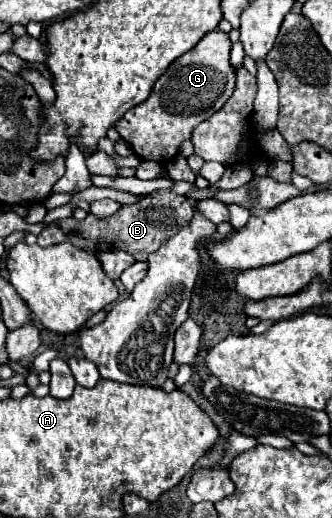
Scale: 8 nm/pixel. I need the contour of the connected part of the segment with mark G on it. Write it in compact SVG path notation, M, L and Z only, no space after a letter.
M214 29L200 43L178 57L166 73L156 81L150 97L130 109L118 123L116 131L132 151L144 161L156 161L160 165L176 157L182 141L190 139L192 127L206 121L210 115L220 111L232 97L236 85L236 71L230 63L230 39L226 33Z

